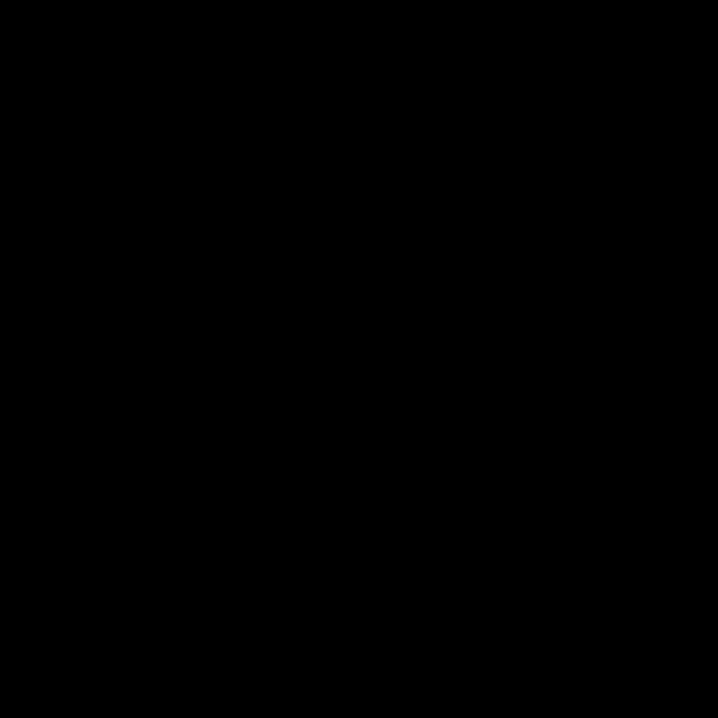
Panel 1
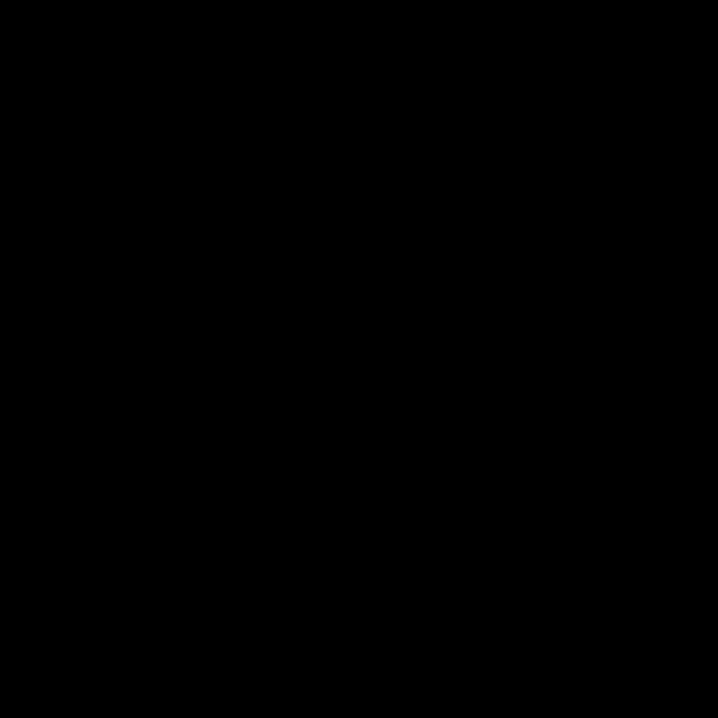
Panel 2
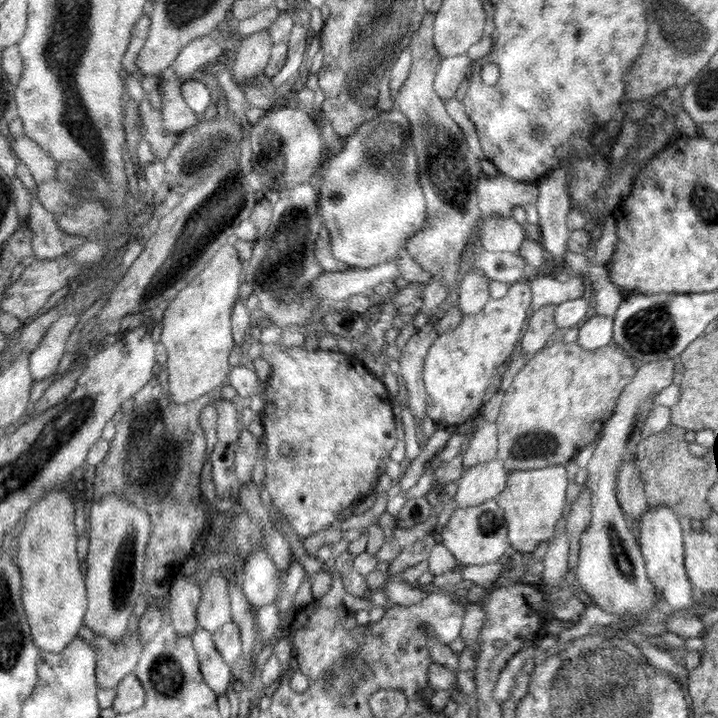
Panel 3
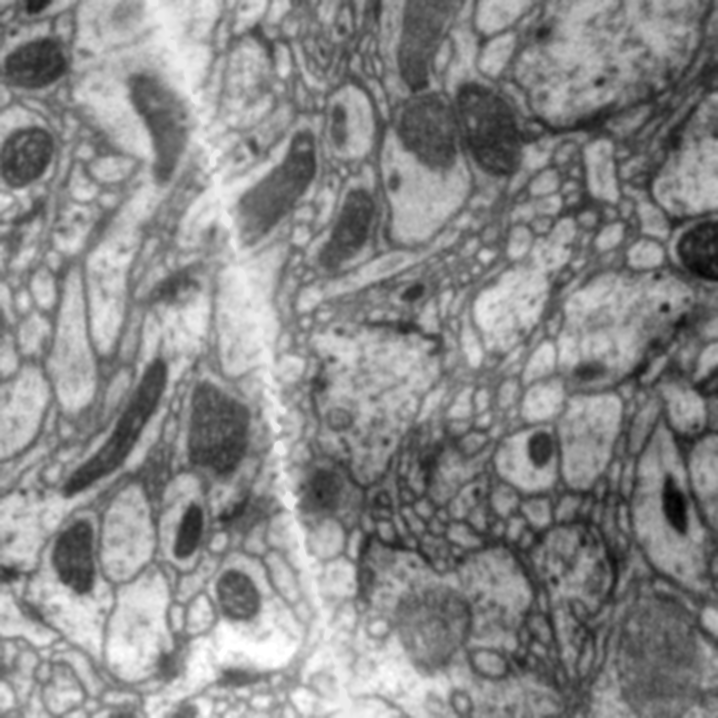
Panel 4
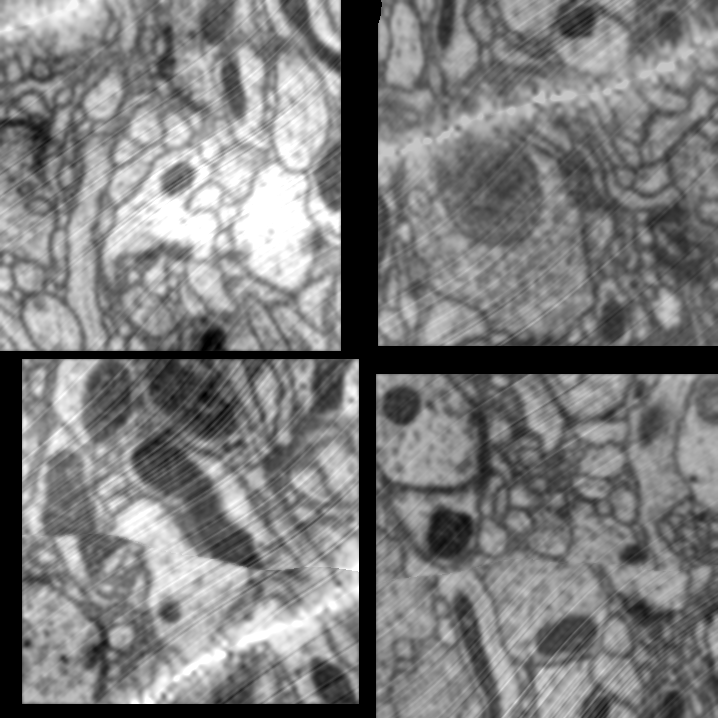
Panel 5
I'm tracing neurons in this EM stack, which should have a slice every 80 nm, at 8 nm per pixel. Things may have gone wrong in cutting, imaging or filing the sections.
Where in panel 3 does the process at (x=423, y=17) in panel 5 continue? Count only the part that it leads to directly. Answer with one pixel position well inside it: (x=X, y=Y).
(x=629, y=493)

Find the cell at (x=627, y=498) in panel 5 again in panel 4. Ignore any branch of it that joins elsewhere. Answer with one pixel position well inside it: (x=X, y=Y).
(x=519, y=238)

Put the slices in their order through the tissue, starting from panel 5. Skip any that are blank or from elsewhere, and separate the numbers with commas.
5, 3, 4

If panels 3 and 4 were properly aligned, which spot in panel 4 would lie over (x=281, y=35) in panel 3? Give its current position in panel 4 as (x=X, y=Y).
(x=341, y=0)

